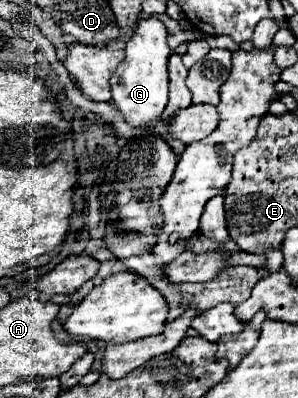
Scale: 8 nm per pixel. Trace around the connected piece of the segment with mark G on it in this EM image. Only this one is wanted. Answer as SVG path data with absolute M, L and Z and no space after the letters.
M155 16L141 18L133 36L125 46L125 60L119 64L115 74L111 76L111 92L113 102L123 114L125 122L131 126L143 126L147 122L159 120L169 94L169 78L167 78L167 62L171 56L171 48L167 44L167 28Z

